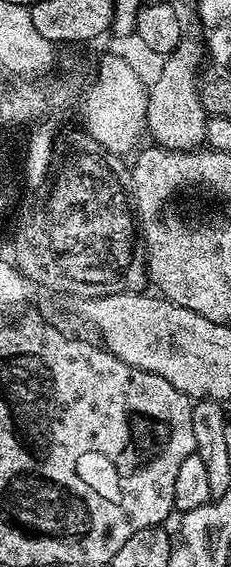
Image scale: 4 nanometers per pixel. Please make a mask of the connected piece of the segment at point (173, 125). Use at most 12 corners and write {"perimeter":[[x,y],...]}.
{"perimeter":[[200,41],[165,55],[146,95],[164,150],[206,141]]}

